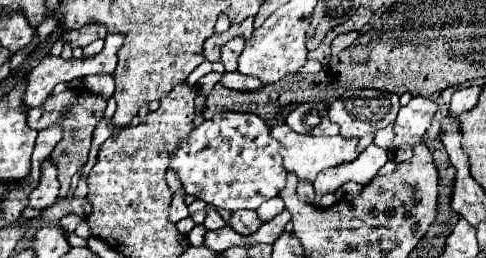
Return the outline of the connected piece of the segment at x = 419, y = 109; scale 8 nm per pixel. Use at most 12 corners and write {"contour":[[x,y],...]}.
{"contour":[[411,98],[395,120],[389,160],[411,158],[413,146],[427,132],[437,102]]}

